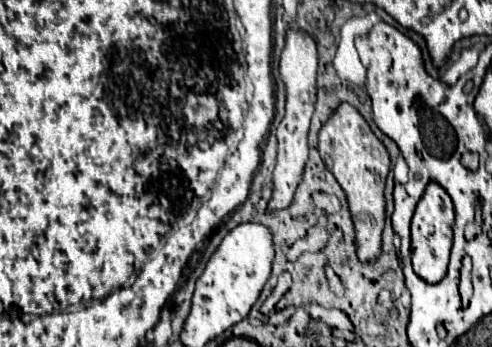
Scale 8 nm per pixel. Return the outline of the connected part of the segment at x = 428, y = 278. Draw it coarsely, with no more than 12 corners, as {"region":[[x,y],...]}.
{"region":[[430,183],[410,225],[412,269],[446,275],[454,207]]}

